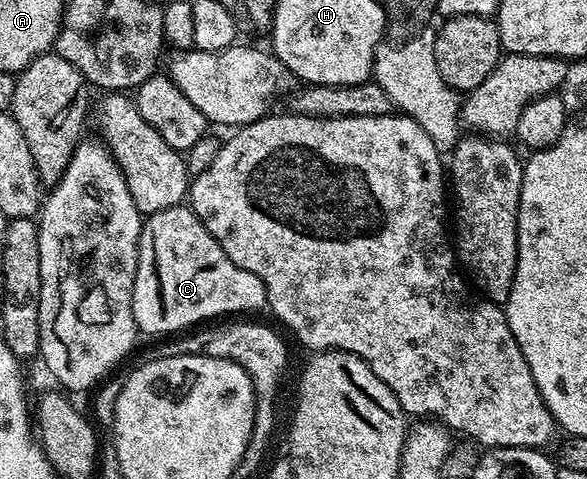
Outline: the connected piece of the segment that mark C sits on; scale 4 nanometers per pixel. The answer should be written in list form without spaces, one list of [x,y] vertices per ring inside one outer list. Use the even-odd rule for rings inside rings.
[[[184,204],[173,205],[158,213],[148,214],[141,227],[137,248],[137,270],[133,288],[133,314],[138,330],[145,333],[177,333],[196,321],[221,317],[224,313],[241,313],[244,309],[265,309],[265,288],[251,271],[243,271],[219,247],[219,243],[203,227],[193,210]]]

